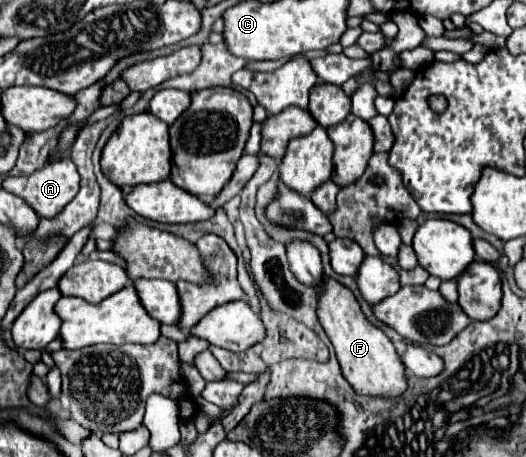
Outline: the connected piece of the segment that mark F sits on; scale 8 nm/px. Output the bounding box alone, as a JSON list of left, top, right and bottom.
[317,277,405,397]

